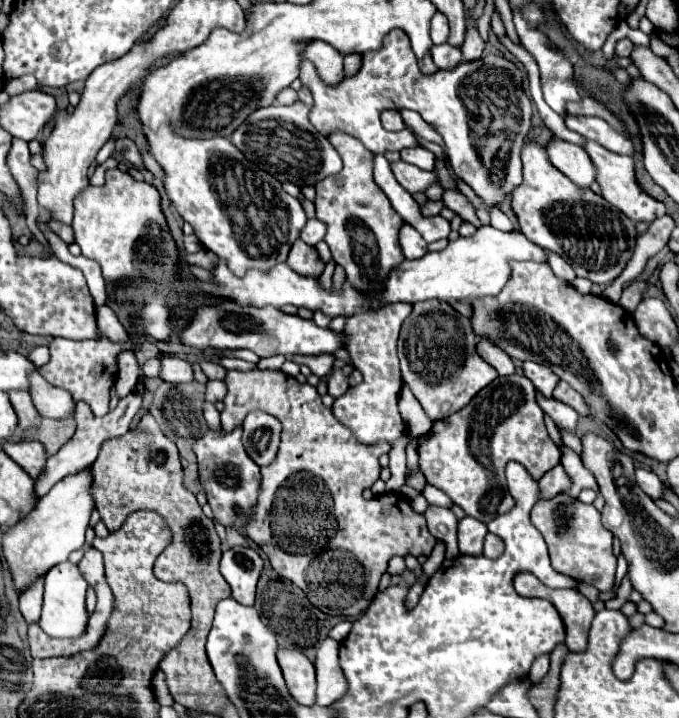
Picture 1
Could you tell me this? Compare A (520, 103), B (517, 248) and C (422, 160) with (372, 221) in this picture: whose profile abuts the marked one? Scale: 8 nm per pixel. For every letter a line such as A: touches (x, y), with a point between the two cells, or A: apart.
A: touches (352, 136)
B: touches (388, 276)
C: apart

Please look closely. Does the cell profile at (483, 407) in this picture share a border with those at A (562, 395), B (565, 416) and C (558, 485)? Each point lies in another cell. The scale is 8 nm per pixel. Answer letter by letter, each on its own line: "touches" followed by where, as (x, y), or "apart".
A: apart
B: touches (539, 405)
C: touches (548, 470)

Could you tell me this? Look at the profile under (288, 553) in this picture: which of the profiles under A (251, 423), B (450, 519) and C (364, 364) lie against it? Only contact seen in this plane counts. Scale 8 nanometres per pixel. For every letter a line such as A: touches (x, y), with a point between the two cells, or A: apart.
A: touches (280, 430)
B: touches (428, 528)
C: touches (353, 433)

